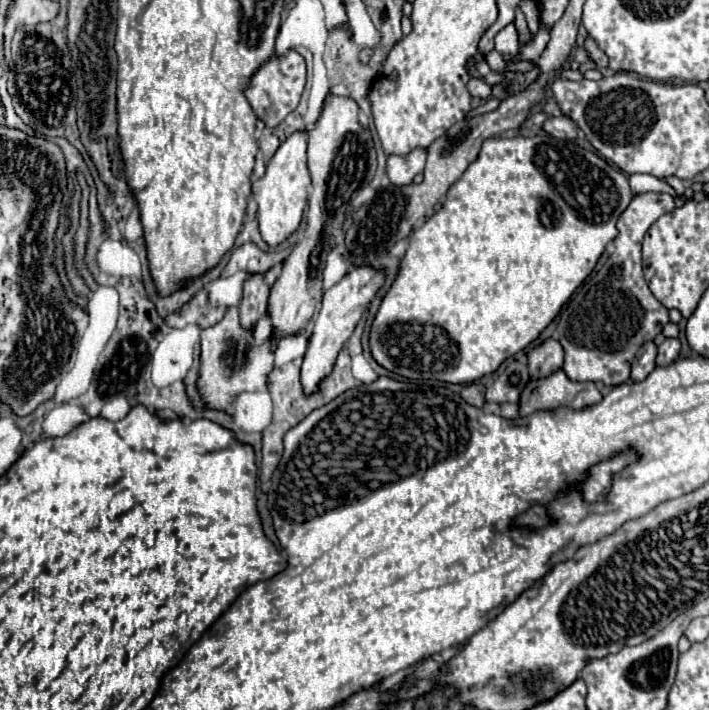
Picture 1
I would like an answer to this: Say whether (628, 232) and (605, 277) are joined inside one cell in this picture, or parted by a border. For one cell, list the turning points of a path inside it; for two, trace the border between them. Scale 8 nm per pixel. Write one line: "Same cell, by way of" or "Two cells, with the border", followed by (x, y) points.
Same cell, by way of (625, 238)

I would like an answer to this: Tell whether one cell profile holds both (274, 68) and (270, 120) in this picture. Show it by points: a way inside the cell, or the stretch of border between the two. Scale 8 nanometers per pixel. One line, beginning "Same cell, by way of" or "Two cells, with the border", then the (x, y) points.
Same cell, by way of (272, 108)

